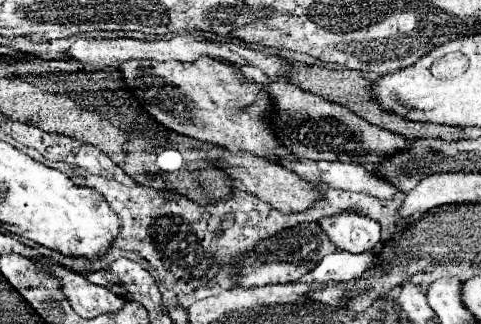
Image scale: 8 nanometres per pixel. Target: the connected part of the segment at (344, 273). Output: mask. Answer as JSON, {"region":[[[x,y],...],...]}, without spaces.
{"region":[[[369,251],[361,255],[349,255],[349,253],[331,253],[327,255],[311,273],[313,281],[319,285],[327,283],[339,283],[339,281],[351,281],[359,279],[367,269],[373,269],[379,265],[379,259]]]}

